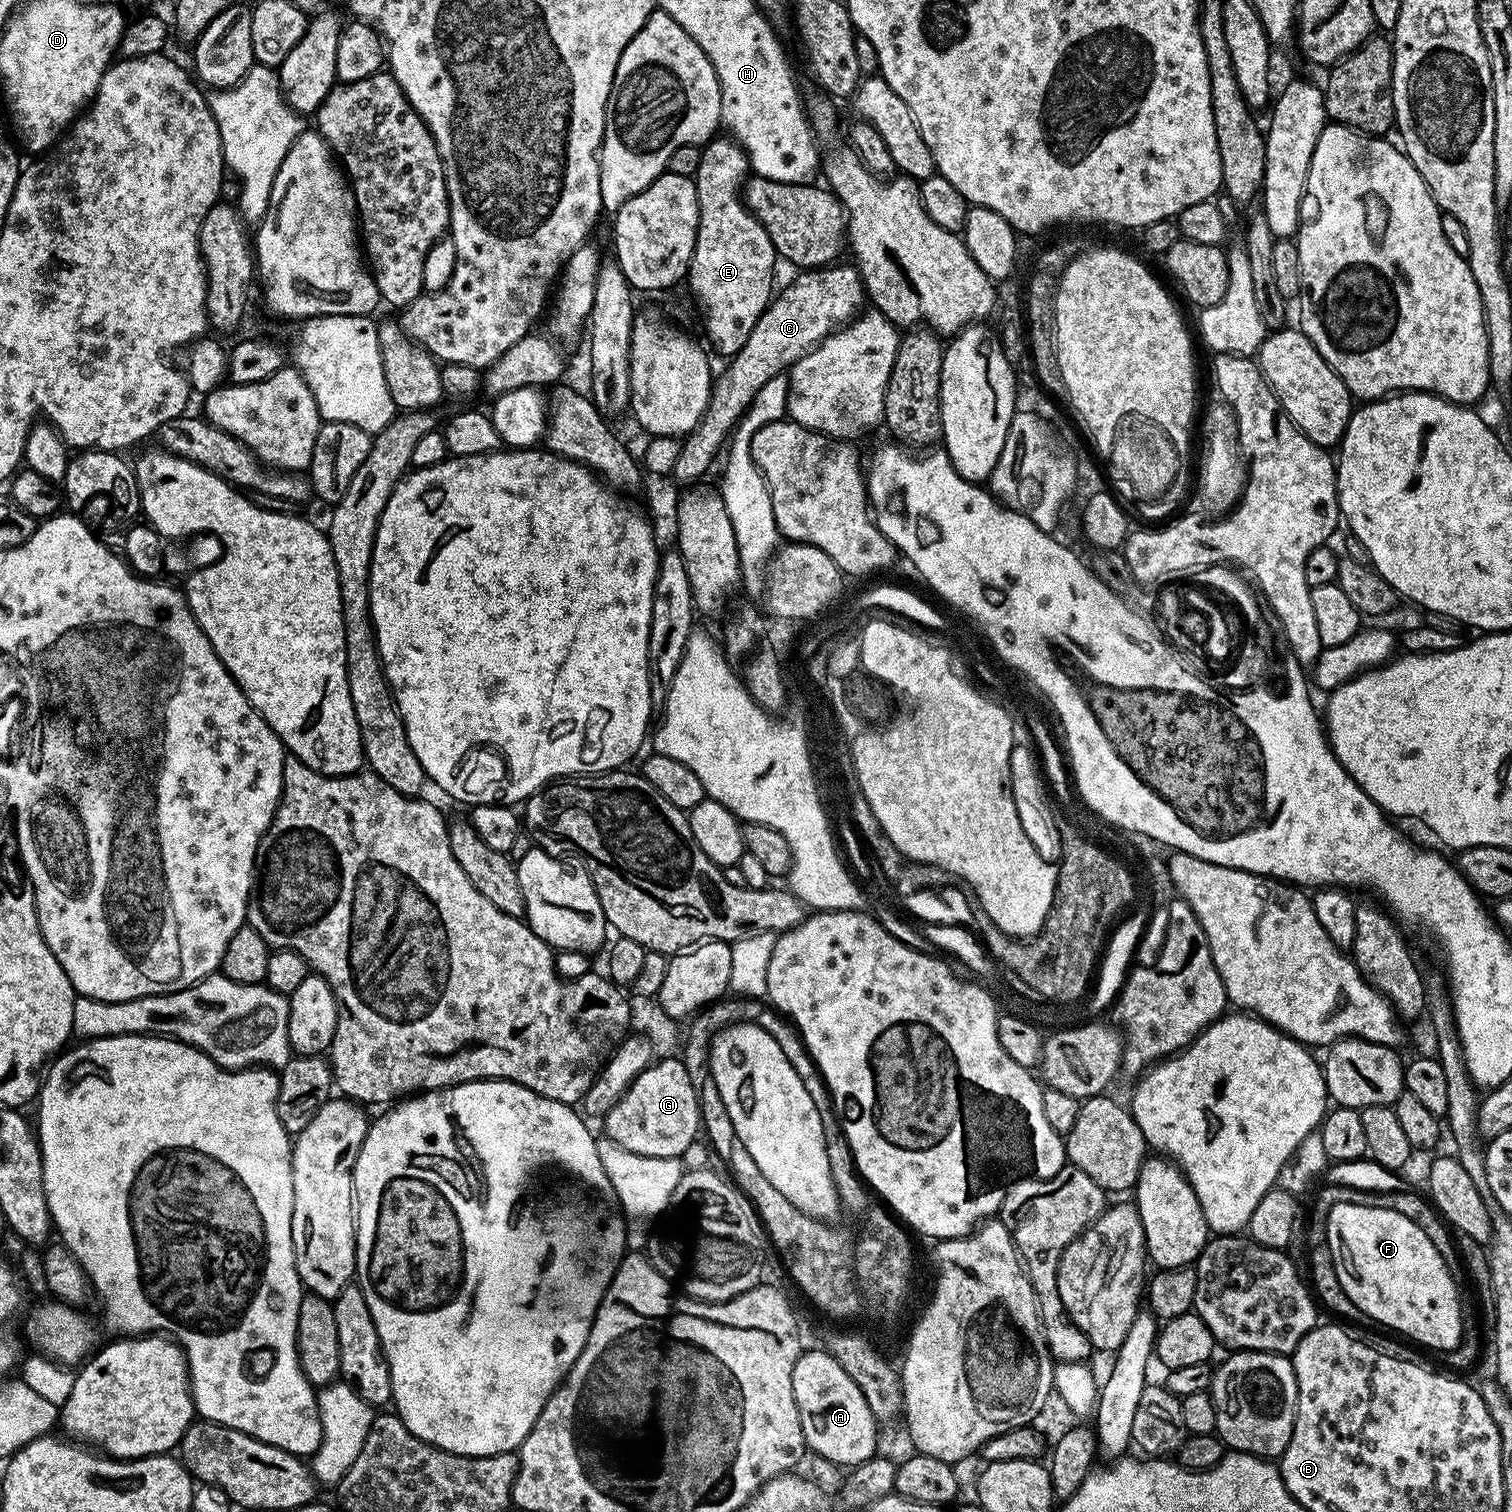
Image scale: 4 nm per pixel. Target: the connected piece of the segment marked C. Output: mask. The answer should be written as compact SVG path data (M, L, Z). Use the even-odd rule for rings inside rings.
M837 263L835 266L809 268L795 273L796 277L773 295L768 309L754 322L746 346L731 357L724 377L717 379L712 386L708 399L708 409L702 414L692 431L683 437L678 450L678 462L674 462L671 475L681 480L681 485L688 486L699 476L704 476L712 468L716 455L729 443L730 437L740 417L747 412L754 402L758 390L770 382L770 378L787 373L792 365L812 351L829 334L845 324L851 324L861 315L866 304L864 283L860 280L859 268L851 263Z

